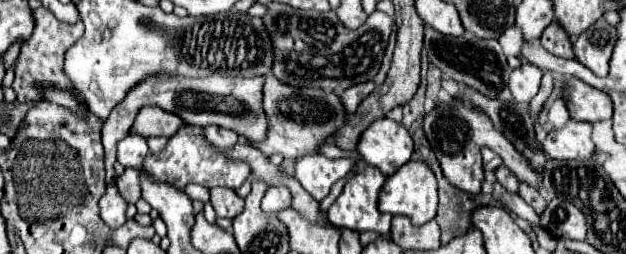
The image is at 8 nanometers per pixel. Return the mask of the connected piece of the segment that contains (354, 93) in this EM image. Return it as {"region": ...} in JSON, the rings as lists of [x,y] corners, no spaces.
{"region":[[[374,82],[356,84],[356,86],[348,88],[348,90],[344,90],[344,92],[340,94],[340,98],[342,98],[342,106],[346,106],[346,116],[354,114],[356,108],[358,108],[358,104],[362,102],[362,98],[366,98],[372,90],[374,90]]]}

